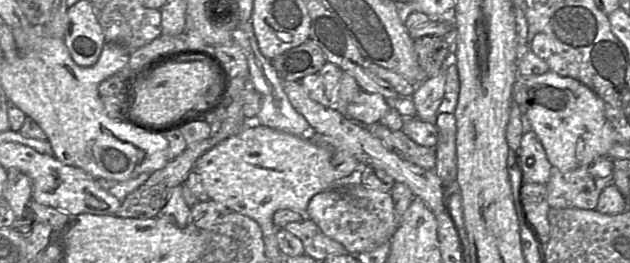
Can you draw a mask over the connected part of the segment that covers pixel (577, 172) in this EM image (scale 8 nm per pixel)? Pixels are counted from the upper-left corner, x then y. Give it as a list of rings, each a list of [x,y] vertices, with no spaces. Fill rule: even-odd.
[[[599,157],[570,171],[552,168],[546,183],[547,201],[551,208],[595,210],[603,189],[612,184],[614,160]]]

